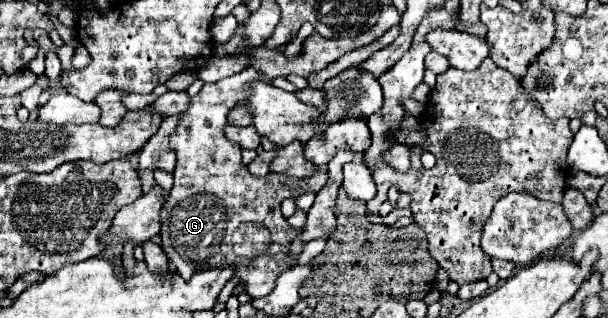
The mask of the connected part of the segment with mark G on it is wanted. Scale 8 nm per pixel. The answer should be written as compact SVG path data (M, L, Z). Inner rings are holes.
M252 67L216 83L204 83L202 91L192 97L186 113L178 115L178 127L170 135L170 149L178 159L174 185L160 211L162 249L170 267L176 269L182 279L188 281L194 273L210 267L234 267L234 277L252 299L268 295L274 289L276 277L294 263L288 257L288 247L298 231L292 229L280 213L280 201L305 193L316 194L328 179L328 171L322 167L308 179L290 179L276 173L254 177L248 173L238 145L226 139L224 127L228 111L244 99L244 83L256 79L270 83L270 79L260 77ZM256 227L266 227L268 231L258 233L260 239L256 239ZM232 241L268 241L268 247L262 255L252 257L248 251L246 255L242 255L242 251L232 253Z

